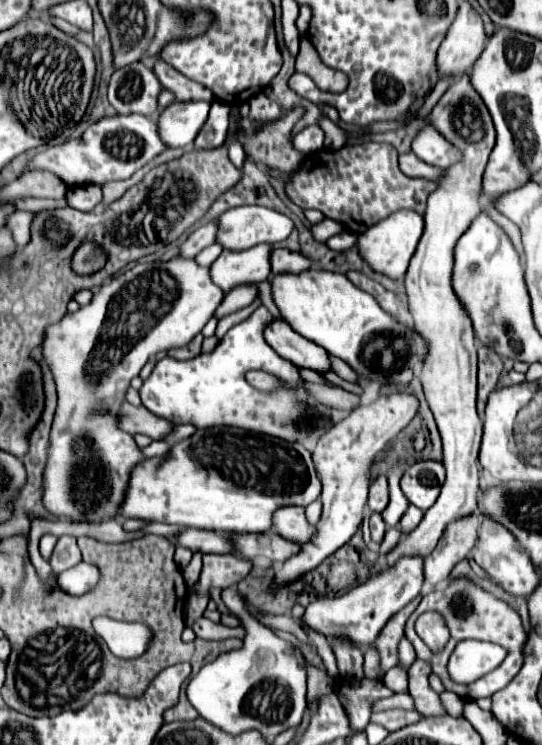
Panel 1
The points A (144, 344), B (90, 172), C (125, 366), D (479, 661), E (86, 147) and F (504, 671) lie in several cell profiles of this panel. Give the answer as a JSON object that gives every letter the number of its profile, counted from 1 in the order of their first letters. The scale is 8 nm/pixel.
{"A":1,"B":2,"C":1,"D":3,"E":2,"F":4}

